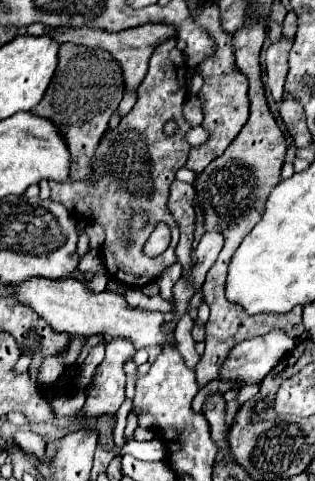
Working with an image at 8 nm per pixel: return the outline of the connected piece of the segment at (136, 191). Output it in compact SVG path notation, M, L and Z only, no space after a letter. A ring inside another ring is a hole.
M169 38L161 42L149 60L149 72L137 90L137 102L133 110L121 118L119 126L113 132L105 132L101 144L93 158L95 182L49 182L51 184L51 200L61 202L73 218L99 222L105 230L105 242L101 246L103 260L107 272L121 284L127 286L145 286L153 282L169 264L177 262L175 246L179 242L179 226L173 220L167 198L169 186L175 180L175 172L185 166L187 152L191 146L185 142L185 132L191 128L181 114L181 106L187 94L187 64L183 52L177 48L177 38ZM165 122L177 122L177 132L167 136L163 132ZM133 212L147 212L149 226L137 234L129 232L129 218ZM157 222L165 222L171 228L171 244L165 254L147 258L143 256L143 244L153 232Z

